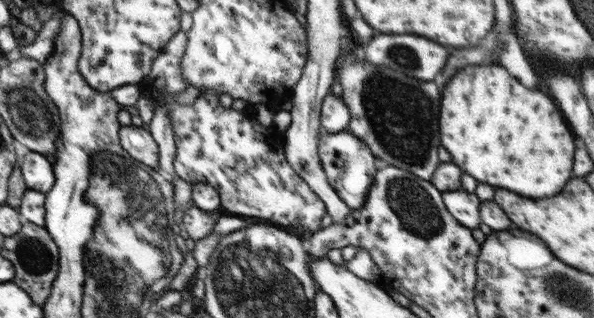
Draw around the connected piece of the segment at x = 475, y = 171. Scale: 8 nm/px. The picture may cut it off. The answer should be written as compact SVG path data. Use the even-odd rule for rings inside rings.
M466 66L450 78L442 90L442 116L440 116L442 146L450 152L452 162L466 174L480 178L478 182L506 188L520 196L546 198L558 194L572 176L574 136L570 134L560 110L552 100L536 90L524 88L502 66Z

